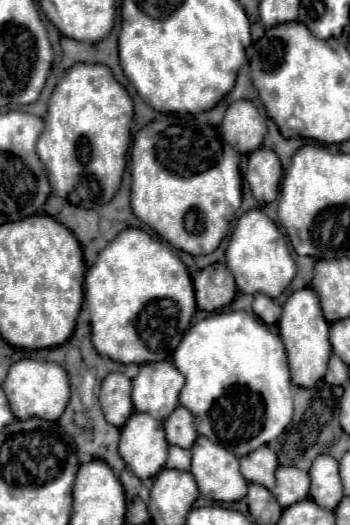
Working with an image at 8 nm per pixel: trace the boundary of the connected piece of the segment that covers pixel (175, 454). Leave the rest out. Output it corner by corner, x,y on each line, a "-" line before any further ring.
170,446
170,448
168,448
166,468
188,470
188,468
190,468
190,450
184,450
184,448
180,448
180,446

